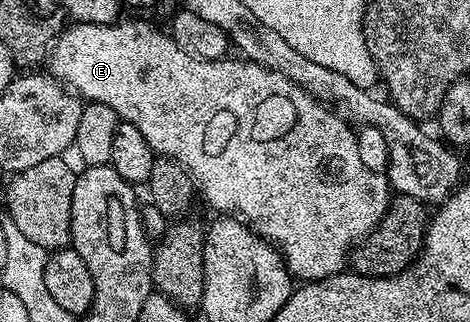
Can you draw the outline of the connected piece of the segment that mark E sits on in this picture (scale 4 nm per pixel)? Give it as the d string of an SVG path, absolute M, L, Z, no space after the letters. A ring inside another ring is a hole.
M121 19L111 25L78 21L62 28L61 34L48 50L47 66L49 65L49 69L47 68L47 73L62 85L71 87L72 92L80 95L86 102L98 101L109 105L117 112L121 121L135 123L135 127L139 127L139 131L143 131L143 139L147 139L149 148L153 150L154 154L169 157L186 169L193 179L200 199L202 197L211 208L218 209L216 211L218 214L236 215L249 228L256 231L260 237L272 241L281 252L281 256L284 257L285 266L298 282L322 281L331 275L342 272L347 265L347 254L377 228L377 224L389 209L391 200L391 186L387 172L389 156L387 155L387 147L383 143L383 135L379 135L379 131L365 127L356 137L353 134L354 126L350 122L323 102L316 101L311 94L303 91L303 87L299 87L291 79L287 79L287 75L267 71L267 67L259 67L253 61L229 60L208 61L202 57L187 55L187 51L183 51L177 46L166 30L164 33L163 30L156 29L155 26L148 25L145 21L124 21Z

